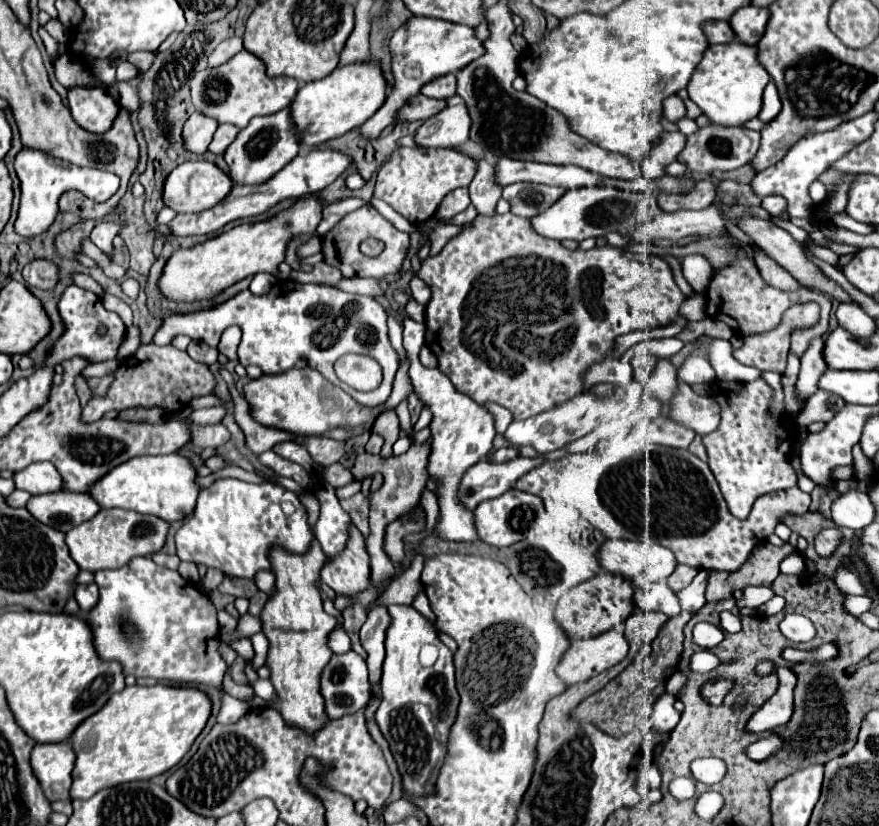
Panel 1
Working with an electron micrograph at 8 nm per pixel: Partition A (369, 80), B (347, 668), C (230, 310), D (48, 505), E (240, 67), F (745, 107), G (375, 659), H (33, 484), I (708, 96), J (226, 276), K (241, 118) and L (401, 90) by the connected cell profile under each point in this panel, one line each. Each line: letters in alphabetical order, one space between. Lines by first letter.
A
B
C
D
E K
F I
G
H
J
L

